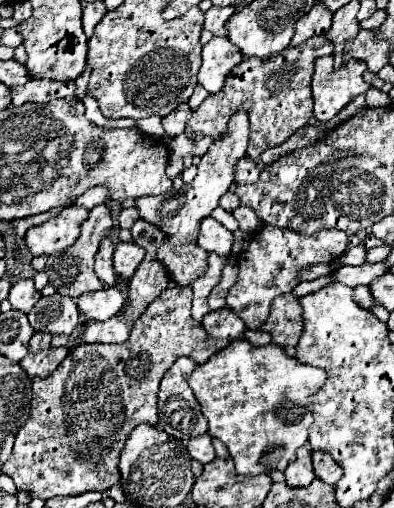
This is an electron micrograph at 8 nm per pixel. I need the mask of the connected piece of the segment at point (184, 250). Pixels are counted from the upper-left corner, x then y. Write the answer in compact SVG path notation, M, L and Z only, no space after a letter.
M238 110L232 114L228 122L228 130L220 138L216 138L210 150L202 156L198 164L198 174L192 182L184 184L172 194L154 196L154 198L144 196L136 200L136 208L140 210L140 216L146 222L152 222L154 226L162 228L162 232L168 236L168 242L162 244L158 250L158 258L168 268L172 280L178 286L188 286L190 280L196 280L206 270L208 254L196 244L198 224L202 218L210 216L210 212L218 206L220 196L228 192L230 184L234 182L234 164L238 158L246 154L246 146L248 146L248 114L244 110Z

